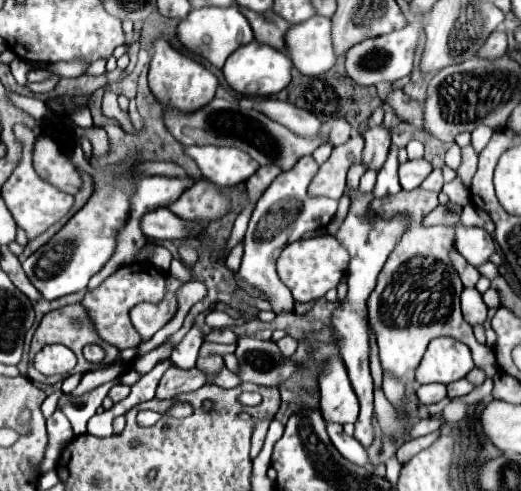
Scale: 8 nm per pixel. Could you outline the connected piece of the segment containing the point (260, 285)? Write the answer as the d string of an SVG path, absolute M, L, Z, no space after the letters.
M301 157L291 171L279 173L275 177L275 181L269 185L269 189L257 201L257 207L249 221L249 229L245 233L245 253L243 253L241 267L237 271L239 285L247 285L247 287L255 289L257 293L265 295L267 301L273 305L275 315L291 313L293 303L295 303L291 291L277 277L275 259L279 257L283 247L301 239L305 233L327 227L329 221L337 213L339 201L327 199L327 197L313 199L307 195L307 187L311 183L311 179L317 175L317 171L319 171L319 165L315 163L313 157Z

